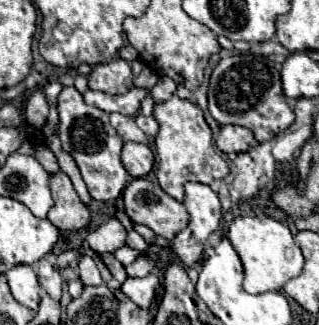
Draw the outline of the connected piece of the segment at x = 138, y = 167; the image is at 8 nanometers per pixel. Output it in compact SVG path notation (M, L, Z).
M125 142L123 152L121 152L121 162L133 178L143 178L153 170L155 156L147 144Z

